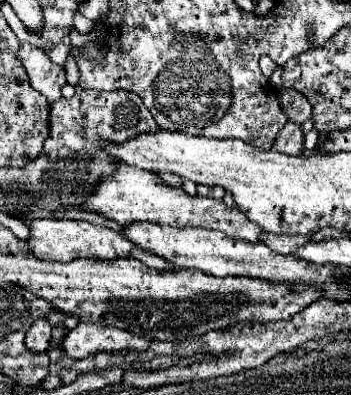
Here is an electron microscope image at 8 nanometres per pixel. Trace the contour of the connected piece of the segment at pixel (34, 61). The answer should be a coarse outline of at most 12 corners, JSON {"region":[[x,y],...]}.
{"region":[[20,43],[18,59],[30,85],[48,103],[62,97],[66,69],[46,49]]}

